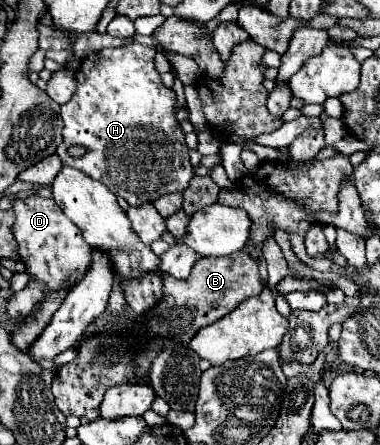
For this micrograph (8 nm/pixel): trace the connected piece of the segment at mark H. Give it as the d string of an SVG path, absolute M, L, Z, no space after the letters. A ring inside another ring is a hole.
M131 43L125 47L101 49L87 55L75 73L75 95L65 105L61 105L61 119L65 123L65 129L63 141L57 147L57 155L61 157L63 165L75 167L87 173L91 179L101 181L109 191L121 195L133 207L153 203L167 193L185 191L193 177L189 149L185 147L185 135L179 127L179 121L175 119L175 91L167 89L161 83L161 75L153 67L153 55L157 51L155 47ZM73 145L85 145L89 151L83 157L75 159L67 153L67 149Z

